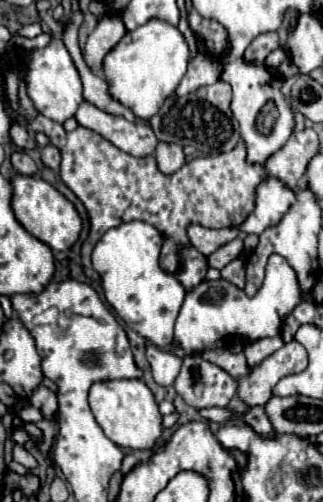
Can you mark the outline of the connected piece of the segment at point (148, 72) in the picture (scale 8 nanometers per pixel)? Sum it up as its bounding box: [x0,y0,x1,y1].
[104,19,190,121]

